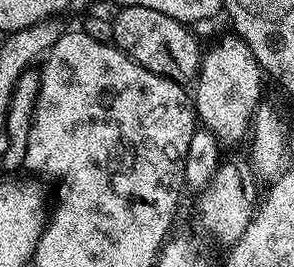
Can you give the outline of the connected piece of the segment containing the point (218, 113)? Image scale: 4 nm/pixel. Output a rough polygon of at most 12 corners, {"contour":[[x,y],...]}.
{"contour":[[243,37],[203,53],[194,107],[236,136],[262,101],[261,66]]}

